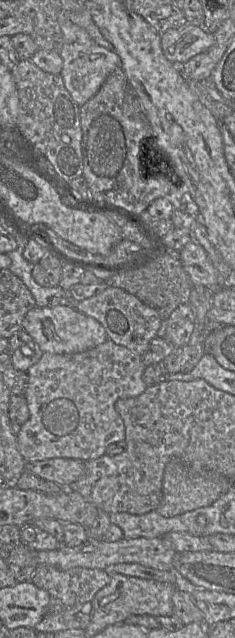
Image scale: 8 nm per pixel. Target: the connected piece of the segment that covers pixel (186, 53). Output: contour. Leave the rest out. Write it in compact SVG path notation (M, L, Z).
M187 23L161 35L164 56L174 64L184 64L192 57L207 51L215 42L214 34L203 26Z

